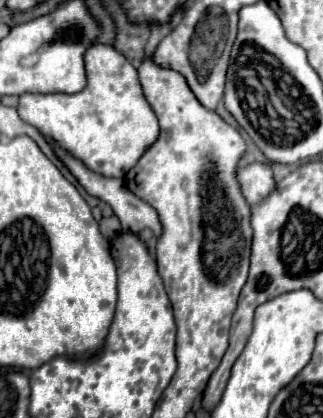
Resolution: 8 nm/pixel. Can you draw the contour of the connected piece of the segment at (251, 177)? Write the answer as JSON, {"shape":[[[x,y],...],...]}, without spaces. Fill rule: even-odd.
{"shape":[[[252,162],[244,168],[236,170],[236,180],[240,184],[240,192],[250,206],[260,204],[276,186],[272,168],[262,162]]]}

